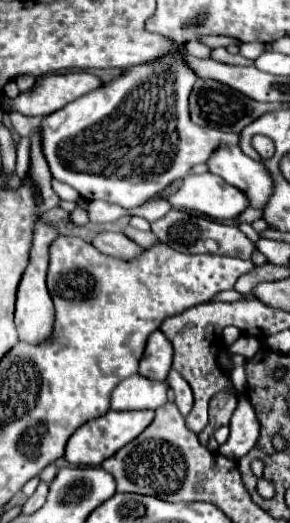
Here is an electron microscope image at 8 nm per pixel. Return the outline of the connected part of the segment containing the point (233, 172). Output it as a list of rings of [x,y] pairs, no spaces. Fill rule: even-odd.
[[[220,147],[208,159],[208,169],[248,195],[252,209],[266,209],[266,203],[274,193],[274,179],[262,161],[250,159],[240,147]]]

